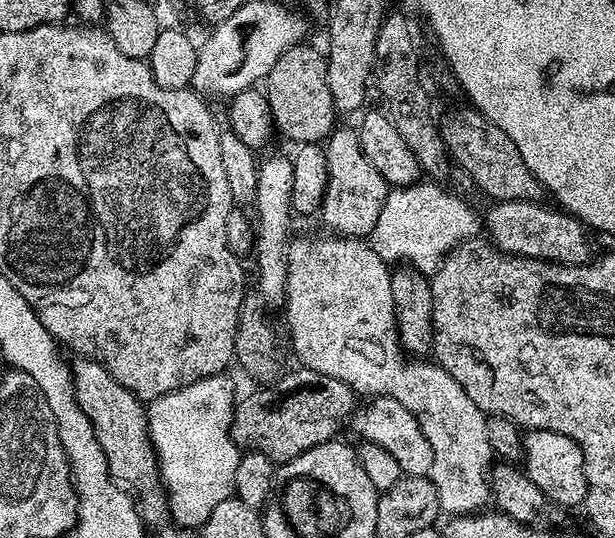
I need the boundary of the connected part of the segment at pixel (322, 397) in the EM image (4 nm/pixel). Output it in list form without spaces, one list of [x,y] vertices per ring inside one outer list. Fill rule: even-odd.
[[[302,367],[296,368],[296,373],[291,373],[287,378],[284,376],[282,378],[283,385],[287,389],[267,389],[271,387],[263,387],[260,393],[251,393],[247,398],[240,400],[238,404],[235,406],[235,414],[233,415],[233,423],[231,424],[231,438],[235,440],[235,444],[239,446],[240,450],[250,451],[252,453],[260,453],[261,455],[265,455],[269,460],[274,461],[276,463],[282,463],[284,461],[292,461],[293,459],[297,459],[297,455],[301,455],[305,451],[309,451],[313,447],[317,447],[321,443],[325,443],[326,441],[334,441],[336,438],[340,436],[339,428],[342,427],[343,424],[346,423],[347,420],[351,417],[351,412],[355,409],[355,401],[357,401],[357,395],[349,386],[345,383],[341,383],[341,379],[333,379],[329,375],[321,375],[317,371],[313,371],[312,369],[305,369]]]

